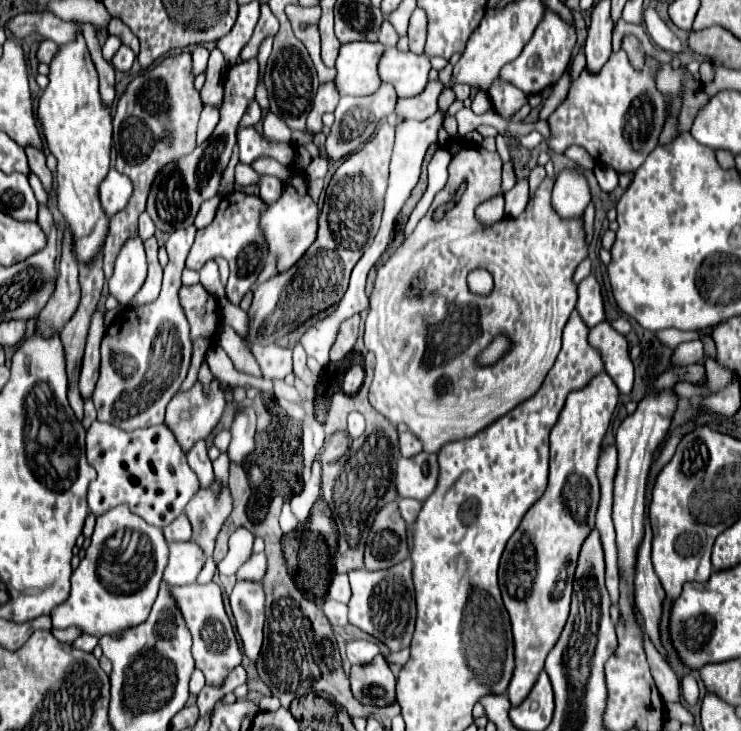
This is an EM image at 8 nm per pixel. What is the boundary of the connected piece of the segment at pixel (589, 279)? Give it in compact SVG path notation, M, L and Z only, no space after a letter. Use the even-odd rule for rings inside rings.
M586 276L578 284L578 300L576 300L576 312L584 320L586 326L594 326L604 320L604 304L600 296L600 284L594 276Z

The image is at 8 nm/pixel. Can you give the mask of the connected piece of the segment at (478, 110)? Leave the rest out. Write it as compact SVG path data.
M478 92L478 94L474 96L470 108L472 108L474 114L484 114L484 112L488 112L488 108L490 108L490 98L486 96L486 92Z

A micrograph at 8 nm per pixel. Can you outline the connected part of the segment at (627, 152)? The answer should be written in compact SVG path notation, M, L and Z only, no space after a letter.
M616 52L602 66L598 76L582 72L574 80L566 100L548 118L548 148L556 154L564 154L564 148L576 144L600 162L608 162L618 172L634 172L640 168L646 156L656 148L666 120L666 100L654 90L654 76L650 76L658 62L652 58L648 60L650 68L638 72L630 68L626 52Z

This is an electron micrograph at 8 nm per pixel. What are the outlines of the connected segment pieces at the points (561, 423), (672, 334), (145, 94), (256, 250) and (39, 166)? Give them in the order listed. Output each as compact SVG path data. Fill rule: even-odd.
M600 372L592 382L578 392L568 394L566 404L550 432L550 478L544 494L524 514L518 530L506 544L506 552L500 560L498 580L502 600L510 616L514 634L514 674L508 686L510 704L520 704L534 686L538 672L544 668L546 654L566 624L570 610L574 568L578 552L586 532L594 528L594 516L598 508L598 478L594 466L598 464L598 452L602 448L604 434L610 426L612 412L618 404L618 388L606 372ZM586 482L590 492L578 490L578 484Z
M669 328L657 333L657 338L663 344L670 348L675 348L682 342L688 342L696 339L700 339L701 332L694 331L679 331L675 328Z
M184 52L164 58L154 68L136 76L118 100L118 108L112 120L114 150L118 154L114 168L132 180L134 192L128 200L128 206L116 212L108 224L110 228L104 244L106 278L110 278L110 272L114 268L114 256L118 256L118 248L122 248L126 238L138 234L138 216L146 208L150 184L158 170L172 162L174 156L182 156L196 148L196 126L202 112L202 100L192 82L194 78L190 76L190 54Z
M232 192L222 198L214 220L196 233L196 242L188 254L188 268L202 268L210 258L224 258L230 264L230 280L226 286L226 298L232 304L240 304L242 296L254 286L260 270L264 268L266 244L262 244L262 232L258 232L258 216L264 208L264 202L258 196L246 196L242 192Z
M26 148L26 154L28 154L30 170L40 178L46 194L50 194L52 192L52 186L54 186L54 178L52 178L52 172L48 170L48 166L46 166L44 152L34 152L34 148Z

